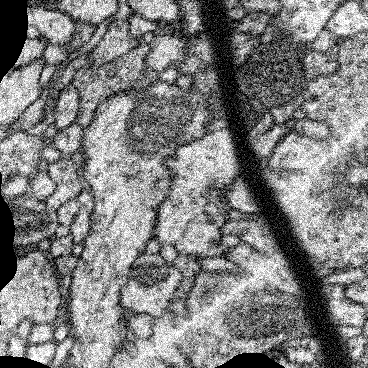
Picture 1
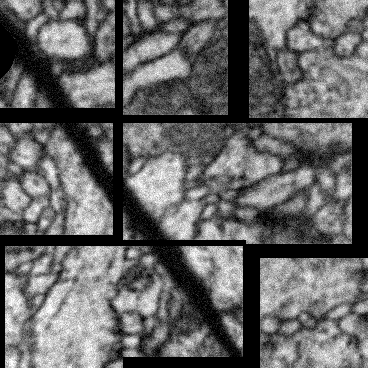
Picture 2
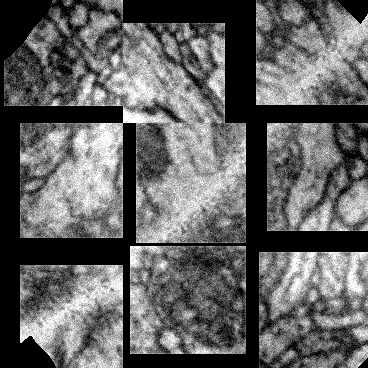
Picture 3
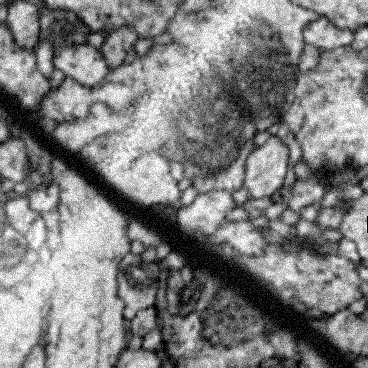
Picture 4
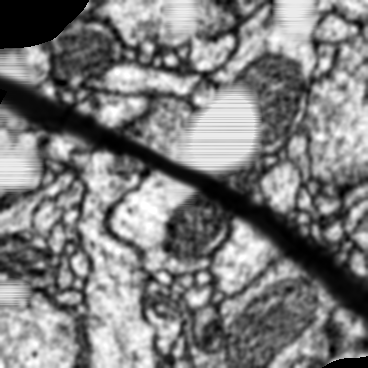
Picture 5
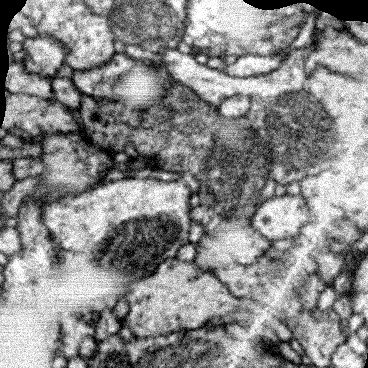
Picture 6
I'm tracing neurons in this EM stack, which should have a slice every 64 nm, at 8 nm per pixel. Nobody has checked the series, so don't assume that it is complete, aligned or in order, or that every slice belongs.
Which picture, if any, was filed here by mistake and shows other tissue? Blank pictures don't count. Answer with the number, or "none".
none

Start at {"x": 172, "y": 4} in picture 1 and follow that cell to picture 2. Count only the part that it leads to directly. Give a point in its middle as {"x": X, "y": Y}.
{"x": 64, "y": 39}

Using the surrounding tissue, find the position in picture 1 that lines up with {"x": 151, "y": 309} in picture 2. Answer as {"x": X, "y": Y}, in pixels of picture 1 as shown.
{"x": 162, "y": 307}

